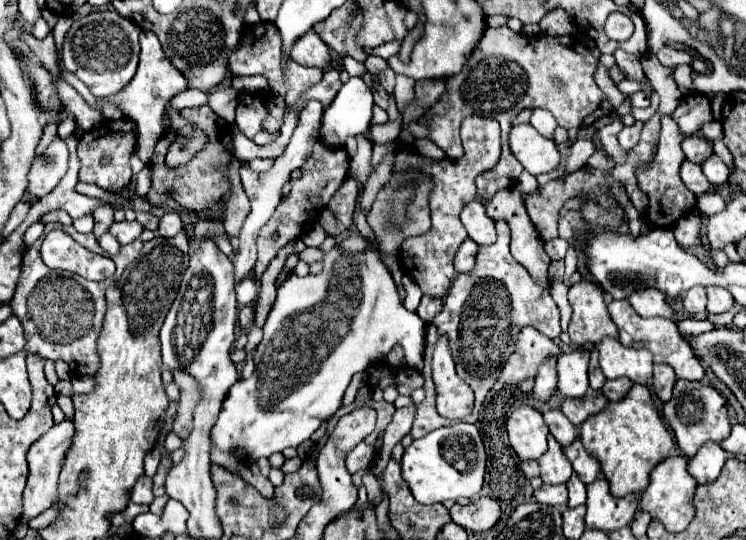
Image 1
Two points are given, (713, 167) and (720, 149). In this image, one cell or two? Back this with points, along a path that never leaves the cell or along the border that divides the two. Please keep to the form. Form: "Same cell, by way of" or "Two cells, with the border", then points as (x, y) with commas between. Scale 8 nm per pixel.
Two cells, with the border (713, 154), (716, 154), (728, 166), (728, 169), (731, 172)

